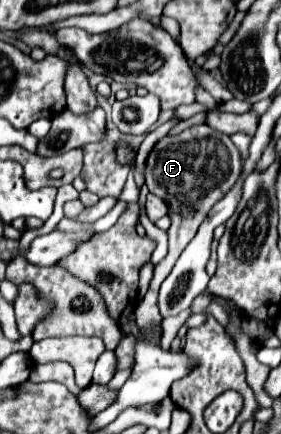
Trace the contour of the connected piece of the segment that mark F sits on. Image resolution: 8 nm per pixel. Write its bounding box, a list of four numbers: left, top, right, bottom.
[135,125,241,331]

